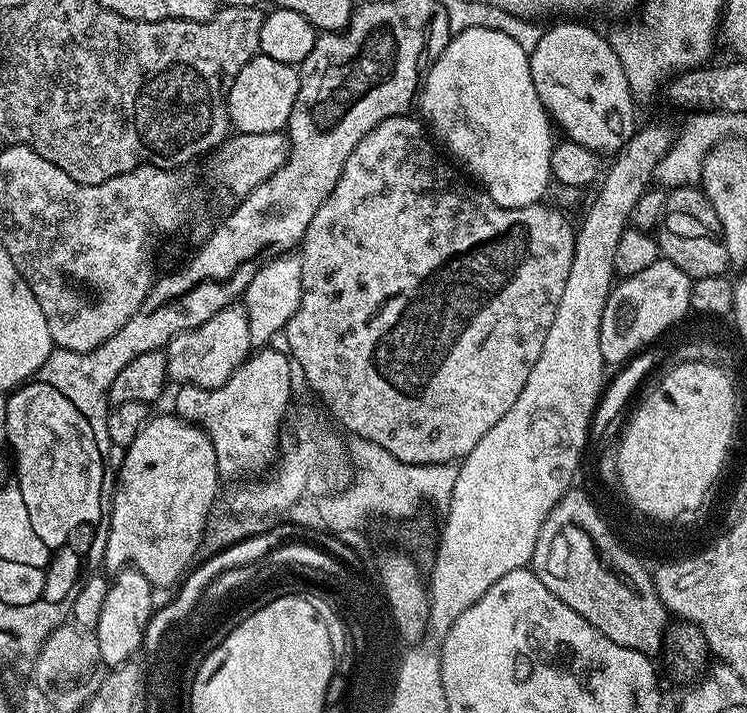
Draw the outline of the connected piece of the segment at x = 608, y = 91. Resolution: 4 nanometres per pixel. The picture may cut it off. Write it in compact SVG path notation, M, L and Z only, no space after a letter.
M588 24L545 27L528 61L534 90L538 90L542 106L567 139L597 154L615 154L638 131L636 104L626 73L604 32L595 32Z

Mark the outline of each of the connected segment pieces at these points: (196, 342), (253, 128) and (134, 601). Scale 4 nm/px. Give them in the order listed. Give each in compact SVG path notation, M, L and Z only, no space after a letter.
M243 303L228 304L202 326L175 336L164 352L167 379L177 385L196 384L200 388L222 386L244 365L254 345L250 342L250 322L246 322Z
M263 54L252 57L228 91L228 122L237 133L266 134L287 129L290 110L298 98L299 71L291 64L274 62L274 58Z
M131 566L121 568L111 577L106 590L106 602L102 602L102 614L98 614L95 626L98 638L100 662L104 666L127 664L133 659L136 651L141 651L148 635L148 624L152 621L154 603L152 583L138 569Z

